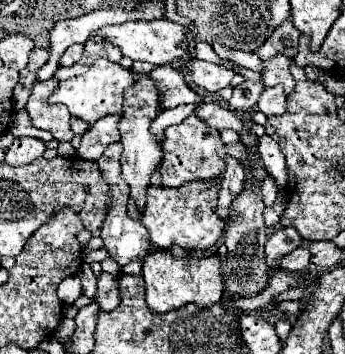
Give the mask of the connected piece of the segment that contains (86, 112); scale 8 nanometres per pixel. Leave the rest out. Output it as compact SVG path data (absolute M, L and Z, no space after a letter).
M104 57L96 59L92 63L92 67L84 73L84 75L78 75L74 79L66 79L66 81L60 81L60 87L58 91L50 97L50 103L52 105L66 105L68 111L78 117L78 119L84 119L86 123L94 125L100 117L106 117L106 115L112 115L112 113L120 113L122 111L122 103L124 103L124 91L128 87L134 85L134 79L132 79L132 73L124 67L120 67L118 63L112 63Z

